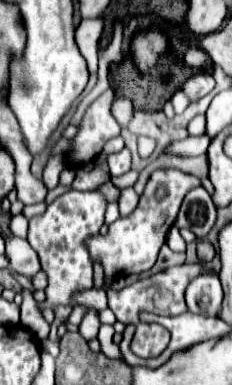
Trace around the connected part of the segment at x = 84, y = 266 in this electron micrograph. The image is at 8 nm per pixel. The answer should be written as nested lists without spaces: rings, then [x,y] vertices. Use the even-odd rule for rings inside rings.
[[[70,190],[62,196],[58,196],[52,204],[48,204],[46,212],[42,216],[36,216],[30,220],[30,228],[28,228],[28,242],[30,246],[38,252],[40,262],[42,262],[42,270],[48,274],[48,288],[46,288],[46,304],[48,308],[54,308],[56,304],[68,304],[68,300],[72,298],[72,294],[76,290],[84,290],[84,288],[94,288],[94,272],[92,272],[92,258],[90,252],[86,248],[86,240],[96,236],[104,224],[104,212],[106,212],[108,200],[104,198],[102,192],[94,190],[94,192],[78,192],[78,190]]]

